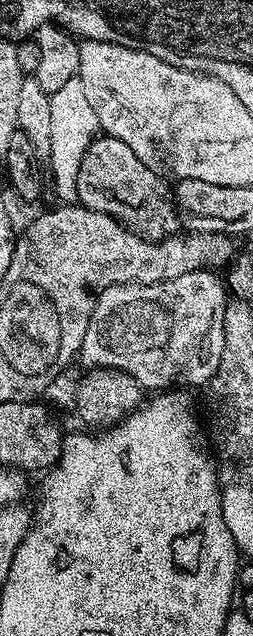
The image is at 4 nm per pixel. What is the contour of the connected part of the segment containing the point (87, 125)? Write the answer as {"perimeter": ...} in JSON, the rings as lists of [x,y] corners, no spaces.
{"perimeter":[[[80,78],[67,82],[67,86],[55,90],[49,97],[51,102],[51,150],[47,157],[47,168],[53,171],[53,188],[57,191],[58,201],[61,204],[76,204],[77,187],[79,186],[79,170],[83,166],[83,156],[91,146],[91,142],[97,139],[99,129],[97,127],[97,115],[91,110],[91,101],[83,91],[83,82]]]}

